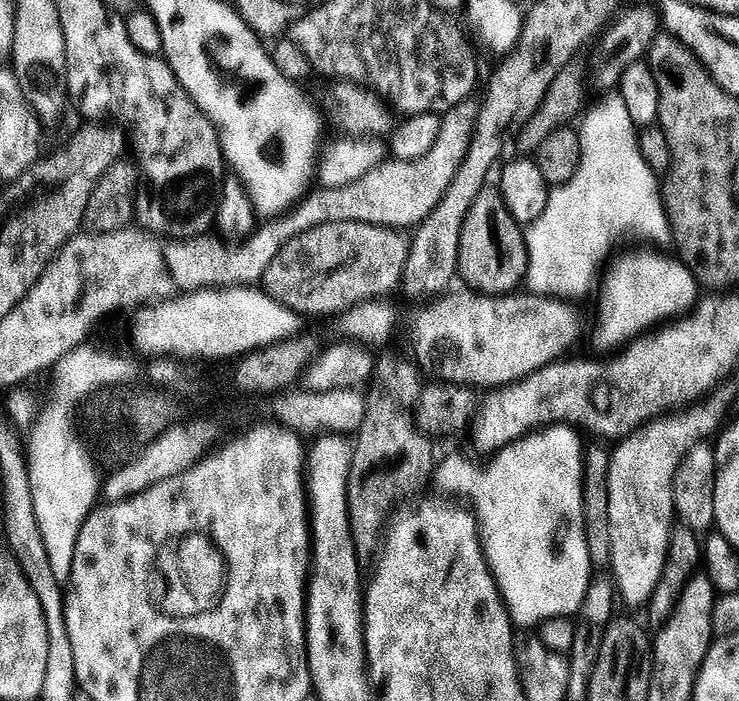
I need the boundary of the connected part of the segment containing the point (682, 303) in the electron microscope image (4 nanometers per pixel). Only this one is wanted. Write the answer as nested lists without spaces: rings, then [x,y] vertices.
[[[648,251],[652,252],[630,256],[624,262],[616,266],[614,264],[607,273],[606,283],[603,285],[606,314],[600,322],[600,328],[616,346],[623,345],[665,322],[691,313],[698,303],[695,274],[686,265],[679,264],[668,256],[659,256],[656,253],[659,251]]]

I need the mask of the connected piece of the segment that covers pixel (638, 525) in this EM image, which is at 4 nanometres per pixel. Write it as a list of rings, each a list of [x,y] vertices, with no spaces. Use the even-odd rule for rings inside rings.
[[[693,405],[653,420],[625,437],[613,451],[608,523],[609,530],[612,528],[610,566],[614,568],[612,572],[621,599],[632,606],[647,607],[655,599],[665,572],[678,514],[676,476],[684,456],[700,443],[709,441],[710,436],[715,437],[723,425],[719,412],[706,405]]]

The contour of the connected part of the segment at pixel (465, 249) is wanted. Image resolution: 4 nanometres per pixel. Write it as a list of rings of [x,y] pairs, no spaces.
[[[489,186],[474,198],[462,226],[460,271],[480,294],[512,294],[525,283],[528,274],[528,241],[525,229],[512,216],[499,187]]]

